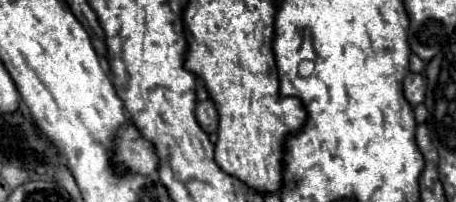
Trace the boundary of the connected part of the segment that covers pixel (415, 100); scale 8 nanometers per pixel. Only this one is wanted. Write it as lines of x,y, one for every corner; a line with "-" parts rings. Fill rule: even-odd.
408,73
404,79
404,97
406,101
416,107
418,103
424,101
424,91
426,91
426,81
418,73

